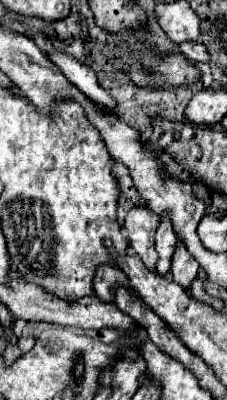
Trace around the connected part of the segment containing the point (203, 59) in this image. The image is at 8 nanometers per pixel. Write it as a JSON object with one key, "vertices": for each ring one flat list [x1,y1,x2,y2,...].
{"vertices":[[187,41,187,43,181,43,179,45,179,51,193,63,207,63,209,61,209,53,207,53,207,47,201,45,201,43,193,43,193,41]]}

